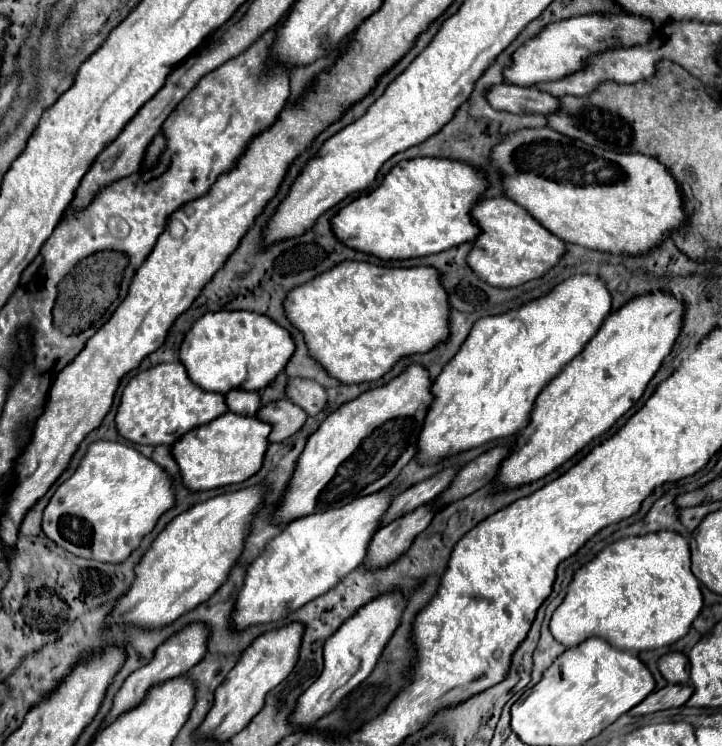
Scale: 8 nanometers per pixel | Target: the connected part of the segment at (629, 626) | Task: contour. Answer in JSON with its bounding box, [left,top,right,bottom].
[549,530,701,652]

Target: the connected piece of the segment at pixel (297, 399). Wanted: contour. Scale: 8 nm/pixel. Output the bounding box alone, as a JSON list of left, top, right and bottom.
[287,378,327,416]

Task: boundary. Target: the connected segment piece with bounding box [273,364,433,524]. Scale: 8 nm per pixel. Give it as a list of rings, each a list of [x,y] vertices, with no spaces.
[[[411,364],[389,384],[371,388],[329,414],[317,432],[309,436],[303,454],[297,458],[287,490],[273,514],[273,524],[289,524],[309,514],[341,508],[355,498],[389,486],[417,452],[417,434],[431,400],[427,370]]]

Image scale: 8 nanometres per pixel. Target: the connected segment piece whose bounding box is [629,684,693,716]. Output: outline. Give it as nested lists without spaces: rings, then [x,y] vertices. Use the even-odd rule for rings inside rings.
[[[667,684],[665,688],[649,694],[629,714],[631,716],[643,716],[643,714],[667,710],[667,708],[677,708],[677,706],[683,706],[691,698],[691,694],[693,694],[693,686],[689,686],[689,684]]]

